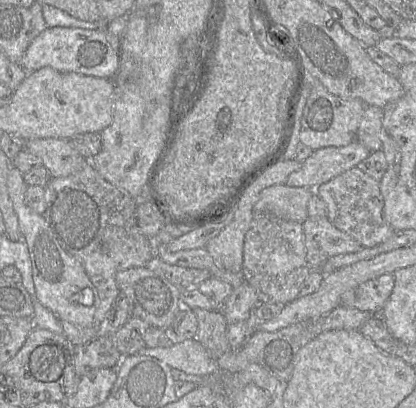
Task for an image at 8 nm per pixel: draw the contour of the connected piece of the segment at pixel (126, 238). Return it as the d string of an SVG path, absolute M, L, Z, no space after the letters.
M85 160L84 166L72 175L51 178L45 187L47 208L42 214L60 246L70 255L76 257L84 266L85 271L94 285L97 294L92 305L95 306L93 322L88 327L81 327L68 321L60 321L63 335L72 346L83 345L105 330L108 312L120 290L116 283L116 274L124 269L145 267L152 258L152 240L147 238L137 224L136 208L138 200L124 189L118 188L105 180L93 167L90 160Z

